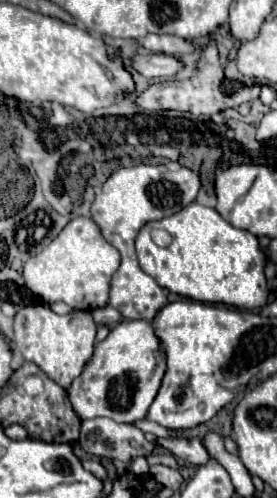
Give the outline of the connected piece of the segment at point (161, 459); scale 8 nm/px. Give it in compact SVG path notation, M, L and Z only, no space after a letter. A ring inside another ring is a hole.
M170 454L149 455L146 457L146 459L150 466L156 465L156 464L163 464L165 466L171 467L176 470L179 469L179 465L177 463L176 458Z

